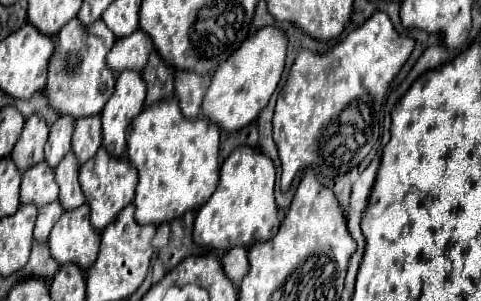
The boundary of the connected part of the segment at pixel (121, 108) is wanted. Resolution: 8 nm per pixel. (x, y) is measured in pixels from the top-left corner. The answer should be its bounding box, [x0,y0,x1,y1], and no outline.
[101,71,147,157]

